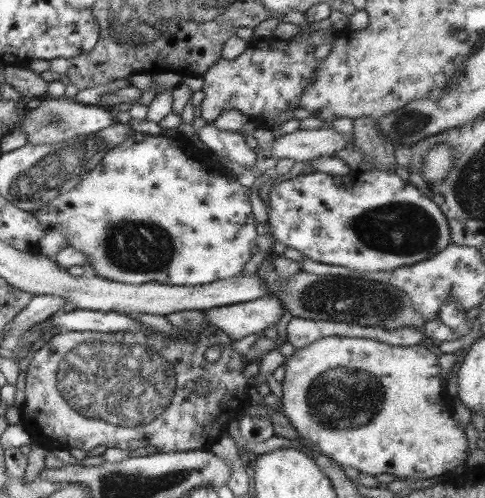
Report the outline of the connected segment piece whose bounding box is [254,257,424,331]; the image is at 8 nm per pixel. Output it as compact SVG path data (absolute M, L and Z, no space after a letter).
M271 257L263 259L254 272L265 283L265 294L277 297L283 308L293 317L314 321L349 323L361 327L380 327L384 330L413 328L424 330L421 315L411 307L405 292L379 281L369 281L362 275L321 275L300 271L291 278L281 278L272 264Z

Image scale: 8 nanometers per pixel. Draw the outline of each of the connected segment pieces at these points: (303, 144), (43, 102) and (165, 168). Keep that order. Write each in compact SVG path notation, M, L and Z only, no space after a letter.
M333 128L318 130L295 130L289 135L275 137L269 154L273 158L289 159L295 162L314 160L332 156L336 150L347 148L349 138L339 134Z
M67 97L41 98L39 104L31 110L25 110L21 124L17 124L19 131L27 137L26 142L32 145L53 144L71 140L75 136L99 132L117 122L111 109L97 105L83 105Z
M132 132L131 137L123 140L123 142L119 142L111 150L107 150L101 156L101 160L81 178L80 182L73 189L65 191L65 193L61 193L57 197L53 197L47 204L35 209L31 213L37 219L37 222L42 225L44 232L47 232L47 228L53 228L55 232L63 234L67 240L67 245L85 256L87 265L93 269L95 276L105 278L105 280L127 285L156 282L169 286L192 287L231 278L239 275L241 270L243 270L245 262L257 252L257 246L255 244L256 221L253 219L251 205L249 204L249 187L239 185L233 177L229 180L227 175L219 176L219 174L209 172L207 168L213 168L211 156L209 150L199 150L188 140L179 136L167 138L163 135L150 136L140 134L139 132Z

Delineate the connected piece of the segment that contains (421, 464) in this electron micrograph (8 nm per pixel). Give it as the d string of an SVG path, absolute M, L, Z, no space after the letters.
M329 336L319 338L308 346L296 349L284 362L285 374L280 402L283 415L293 428L309 445L329 457L333 462L341 466L349 466L358 473L375 477L380 474L389 474L397 477L399 481L421 482L423 480L439 477L442 474L452 472L466 465L469 452L468 441L465 432L459 429L452 418L452 407L454 399L447 394L444 384L441 384L437 356L421 345L417 346L390 346L375 340L365 338L346 338Z

